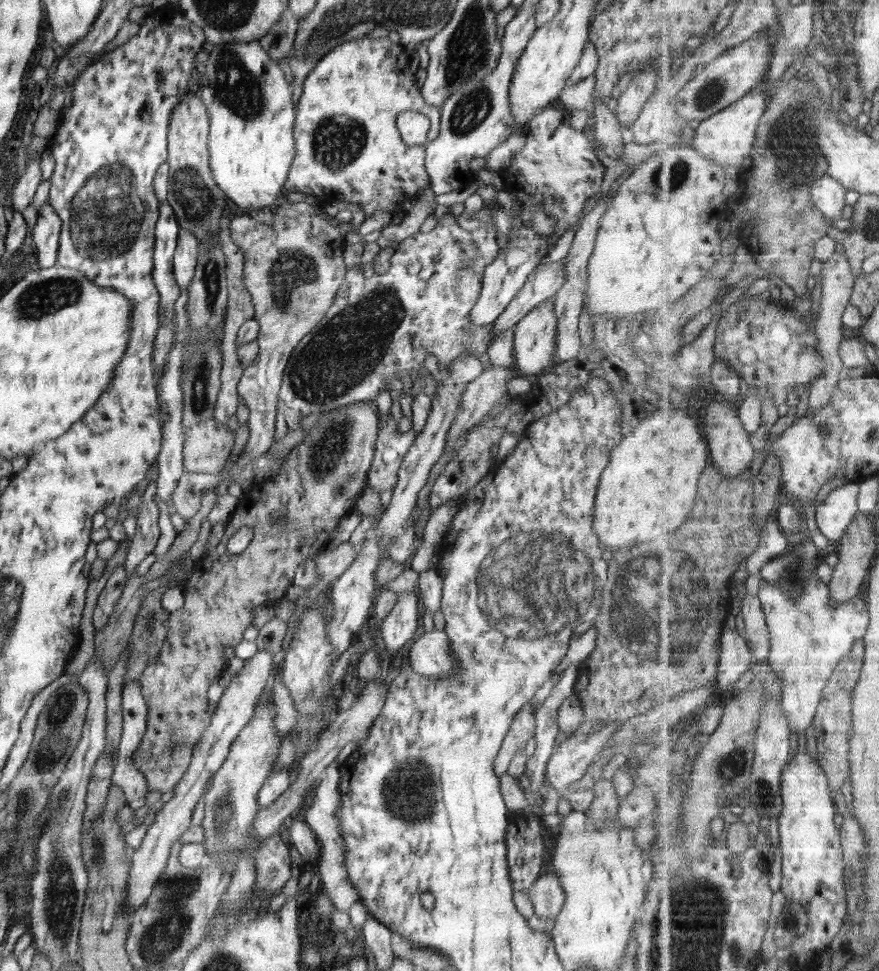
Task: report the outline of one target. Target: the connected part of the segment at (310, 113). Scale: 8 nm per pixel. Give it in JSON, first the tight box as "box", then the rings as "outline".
{"box":[284,36,441,217],"outline":[[[364,36],[347,40],[321,55],[303,84],[296,108],[295,155],[284,189],[320,196],[326,203],[348,201],[370,217],[378,208],[391,213],[394,209],[401,210],[408,199],[418,196],[421,188],[432,186],[425,169],[425,145],[406,144],[396,126],[401,112],[416,111],[432,121],[427,132],[429,142],[441,129],[441,111],[426,104],[421,89],[416,86],[416,76],[410,70],[411,53],[386,37],[368,39]]]}

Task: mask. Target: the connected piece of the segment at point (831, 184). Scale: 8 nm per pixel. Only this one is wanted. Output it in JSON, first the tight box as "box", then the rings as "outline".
{"box":[812,173,849,219],"outline":[[[827,173],[818,179],[812,189],[816,204],[831,219],[844,218],[849,204],[849,188],[835,176]]]}

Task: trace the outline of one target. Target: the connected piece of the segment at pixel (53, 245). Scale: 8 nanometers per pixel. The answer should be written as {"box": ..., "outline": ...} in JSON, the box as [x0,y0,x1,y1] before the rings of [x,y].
{"box":[31,201,61,269],"outline":[[[47,201],[40,208],[36,225],[31,230],[31,236],[37,248],[40,269],[56,265],[61,226],[60,218],[54,212],[53,206]]]}

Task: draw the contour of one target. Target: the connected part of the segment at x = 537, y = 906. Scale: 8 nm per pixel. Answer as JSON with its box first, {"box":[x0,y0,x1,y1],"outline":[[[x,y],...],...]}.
{"box":[526,871,564,920],"outline":[[[554,871],[539,876],[526,893],[530,895],[534,914],[542,920],[556,920],[564,907],[564,889],[559,874]]]}

